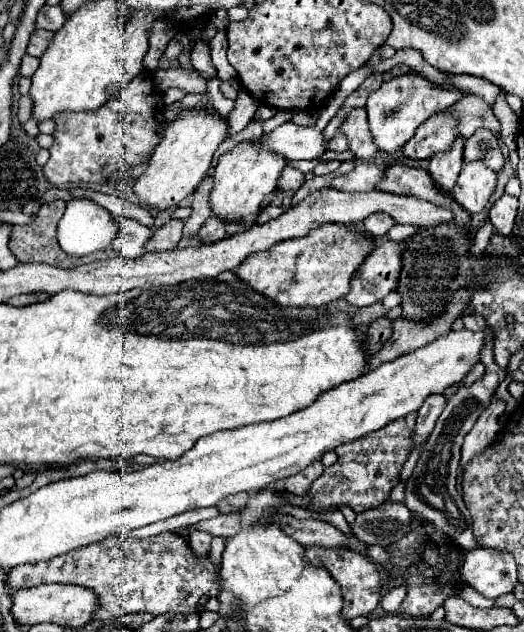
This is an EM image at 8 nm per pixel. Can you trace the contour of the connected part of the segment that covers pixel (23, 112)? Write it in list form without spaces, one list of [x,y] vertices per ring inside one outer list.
[[[26,95],[20,99],[20,107],[18,107],[18,119],[22,123],[26,123],[26,119],[32,115],[32,97]]]

